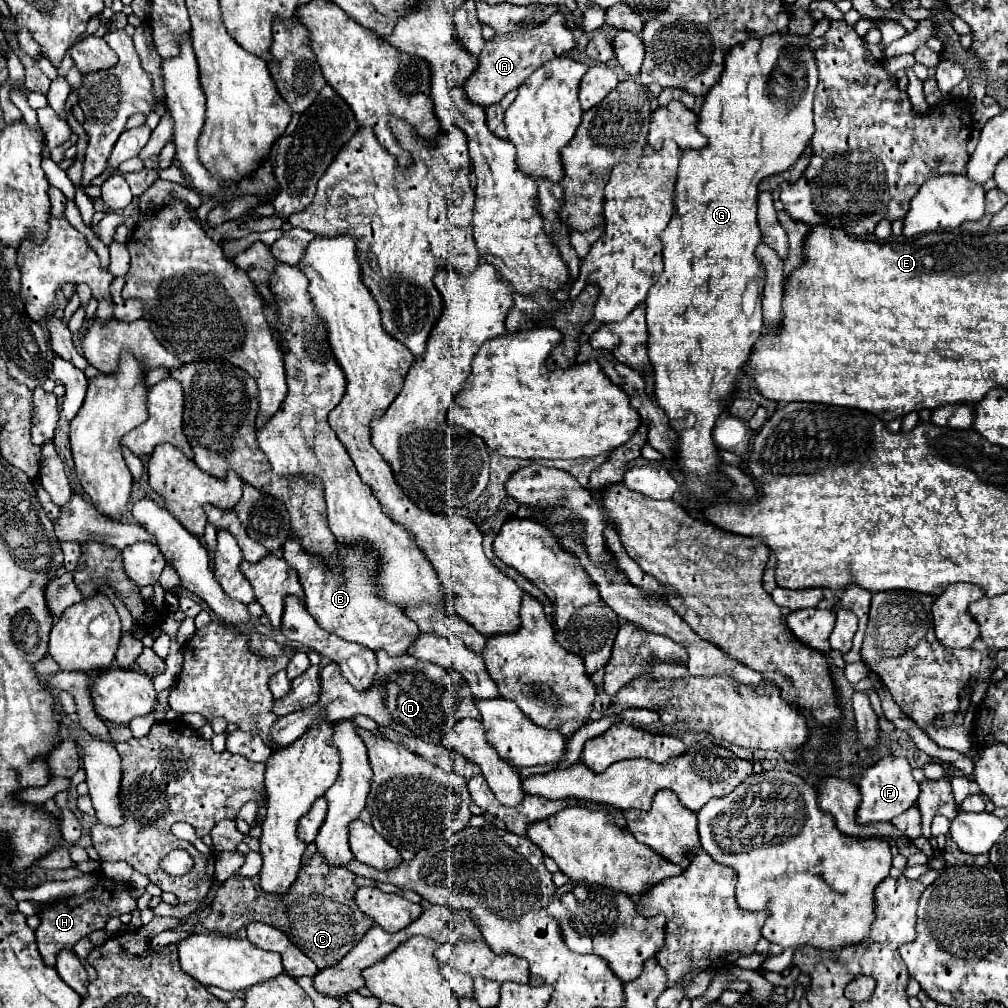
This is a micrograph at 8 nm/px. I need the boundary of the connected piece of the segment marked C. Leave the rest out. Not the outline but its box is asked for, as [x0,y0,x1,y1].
[203,854,373,968]

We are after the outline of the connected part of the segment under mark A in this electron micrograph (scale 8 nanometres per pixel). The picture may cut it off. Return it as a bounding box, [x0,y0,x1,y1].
[463,12,577,108]

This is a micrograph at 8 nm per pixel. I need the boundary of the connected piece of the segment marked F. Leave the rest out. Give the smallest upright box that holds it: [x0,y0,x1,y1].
[855,756,919,824]

